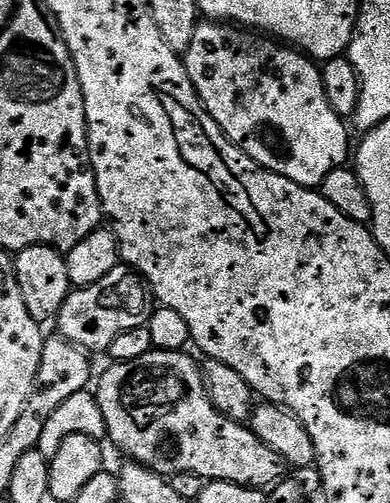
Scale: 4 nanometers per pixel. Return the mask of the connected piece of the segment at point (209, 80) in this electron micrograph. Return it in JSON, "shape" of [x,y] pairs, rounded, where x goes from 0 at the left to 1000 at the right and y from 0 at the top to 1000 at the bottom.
{"shape":[[[523,40],[505,50],[497,72],[487,80],[487,95],[467,113],[472,117],[477,143],[508,183],[518,207],[528,215],[528,223],[538,223],[538,231],[559,247],[559,254],[569,254],[569,262],[577,270],[585,272],[623,306],[641,310],[672,334],[682,334],[713,350],[733,350],[733,358],[754,358],[754,366],[764,366],[767,370],[810,374],[818,372],[821,364],[831,360],[833,350],[846,344],[849,338],[869,338],[890,324],[882,322],[890,314],[895,320],[897,290],[892,298],[892,258],[882,252],[890,250],[885,237],[872,235],[867,223],[856,223],[856,215],[846,215],[846,199],[836,199],[836,175],[826,175],[821,131],[813,129],[803,117],[792,115],[787,107],[695,72],[679,72],[667,64],[649,64],[636,56],[618,56],[605,48],[587,48],[562,40]]]}

